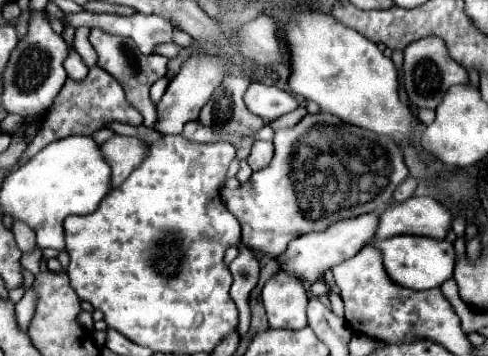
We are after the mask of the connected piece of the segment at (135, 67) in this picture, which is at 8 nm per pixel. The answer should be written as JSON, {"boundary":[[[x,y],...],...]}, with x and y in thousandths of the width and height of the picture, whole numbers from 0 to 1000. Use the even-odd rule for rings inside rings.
{"boundary":[[[186,87],[182,115],[186,115],[191,138],[195,138],[199,154],[203,154],[199,183],[203,183],[207,194],[215,194],[219,205],[227,205],[227,211],[248,233],[248,244],[252,244],[256,272],[264,278],[264,289],[293,323],[293,334],[297,334],[293,351],[297,351],[297,357],[318,357],[318,346],[322,346],[322,301],[318,301],[318,289],[305,278],[305,244],[309,244],[322,222],[338,216],[338,205],[342,205],[342,171],[346,171],[346,166],[334,160],[334,154],[318,154],[318,149],[293,154],[273,115],[264,115],[264,110],[256,110],[256,104],[232,104],[232,98],[207,93],[207,87]]]}

